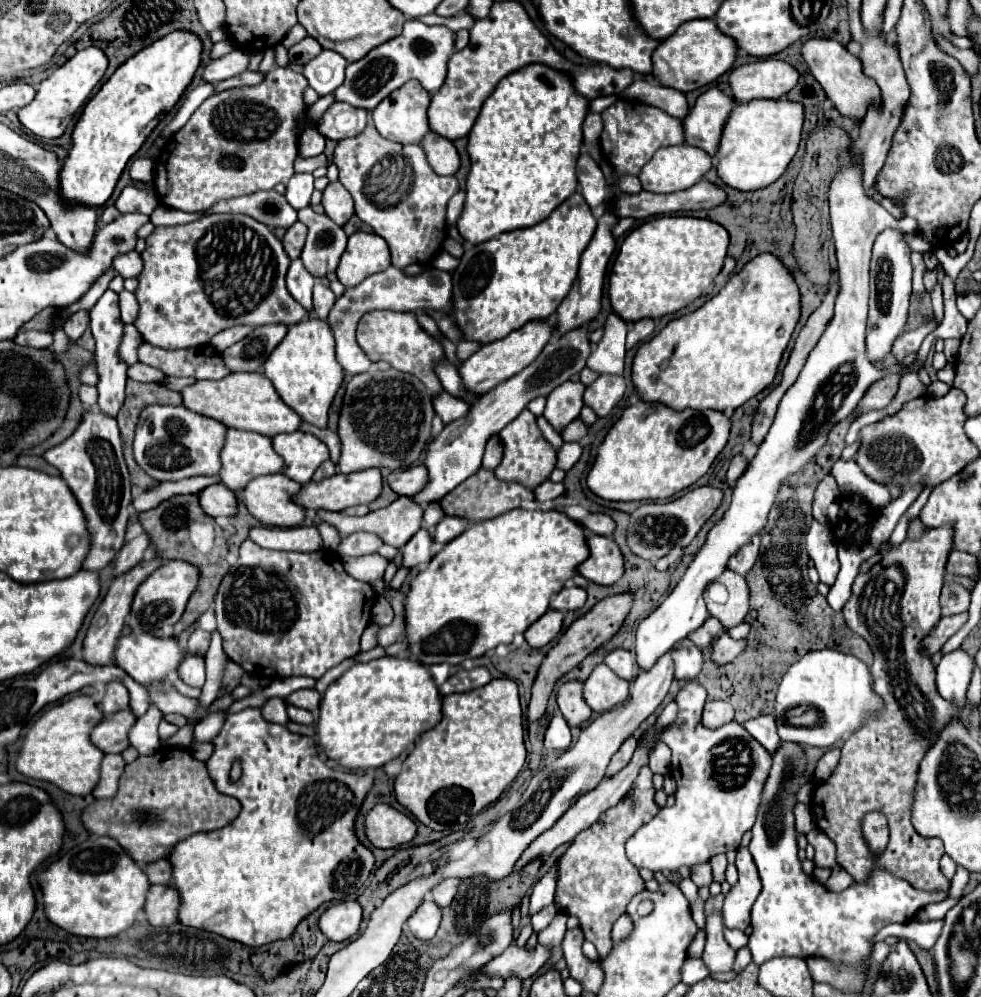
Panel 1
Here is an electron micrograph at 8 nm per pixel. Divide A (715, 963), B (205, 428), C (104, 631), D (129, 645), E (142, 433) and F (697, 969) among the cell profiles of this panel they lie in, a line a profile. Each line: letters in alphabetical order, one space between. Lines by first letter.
A
B E
C
D
F

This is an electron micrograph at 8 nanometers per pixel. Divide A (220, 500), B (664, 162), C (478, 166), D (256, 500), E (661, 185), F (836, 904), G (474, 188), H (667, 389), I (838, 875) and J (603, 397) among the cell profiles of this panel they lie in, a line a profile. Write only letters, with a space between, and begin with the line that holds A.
A
B E
C G
D
F
H
I
J

